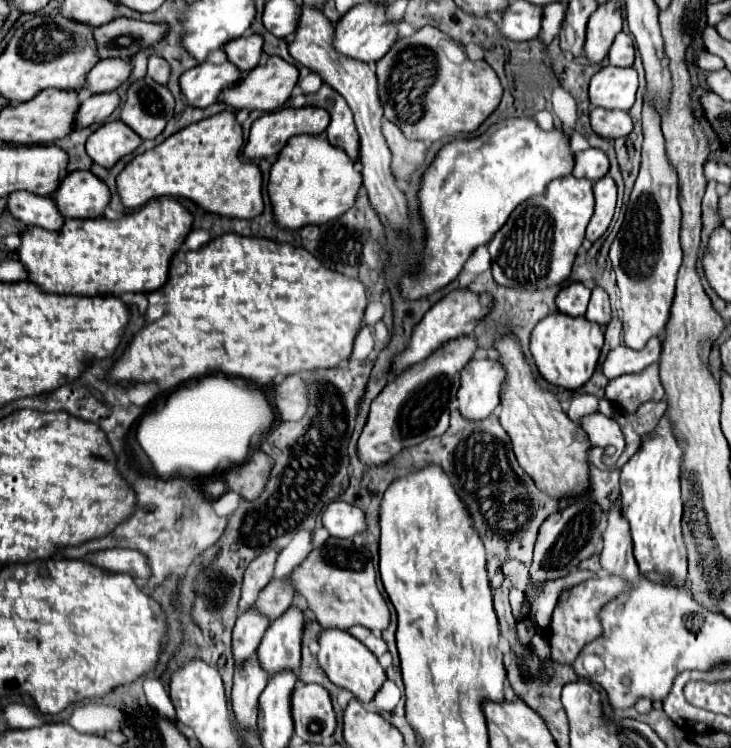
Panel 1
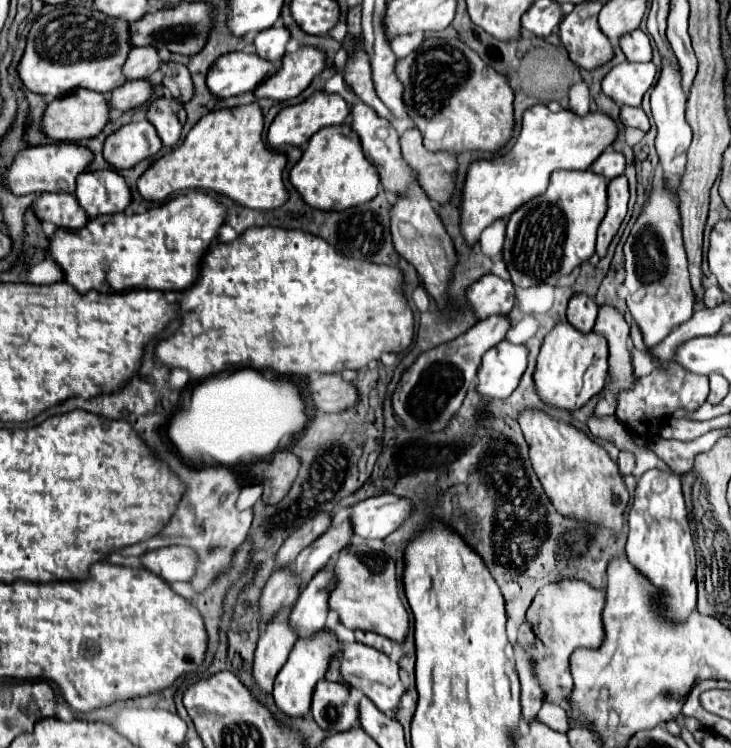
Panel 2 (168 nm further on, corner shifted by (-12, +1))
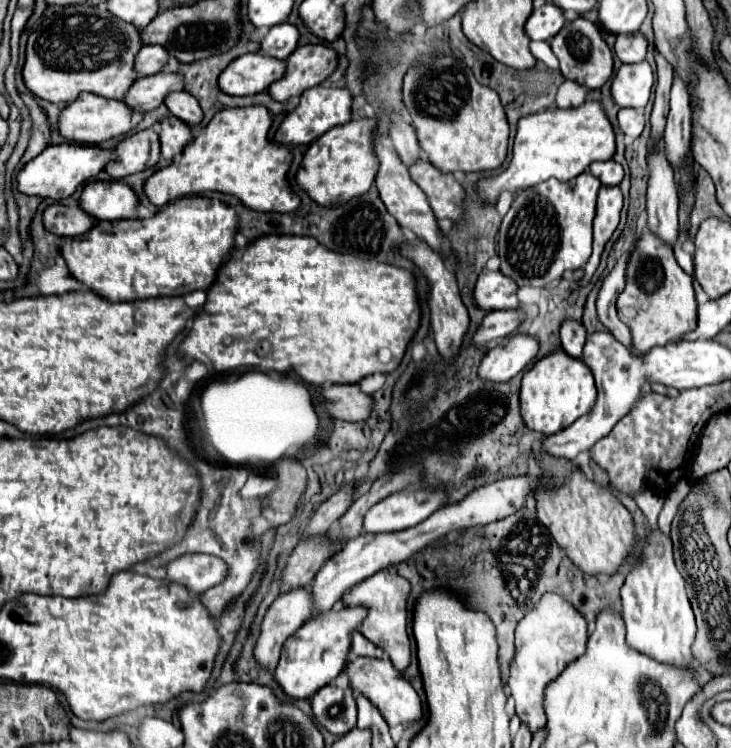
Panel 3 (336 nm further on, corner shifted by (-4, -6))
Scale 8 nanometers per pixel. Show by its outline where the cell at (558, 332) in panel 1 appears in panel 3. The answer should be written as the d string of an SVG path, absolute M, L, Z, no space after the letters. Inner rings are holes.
M562 350L540 358L522 378L520 406L524 422L542 434L556 434L586 414L596 402L596 386L592 370L580 360L570 358Z

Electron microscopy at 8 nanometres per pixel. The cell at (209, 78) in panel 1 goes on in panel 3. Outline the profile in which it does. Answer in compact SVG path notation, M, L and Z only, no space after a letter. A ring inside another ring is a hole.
M244 54L232 60L218 78L218 88L230 96L252 96L266 92L272 82L284 74L284 60L256 54Z

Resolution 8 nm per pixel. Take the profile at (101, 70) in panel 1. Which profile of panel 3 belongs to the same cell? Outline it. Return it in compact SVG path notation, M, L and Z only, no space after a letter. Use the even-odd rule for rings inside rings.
M142 46L134 60L134 70L138 76L150 76L160 72L160 68L166 64L168 52L162 46Z

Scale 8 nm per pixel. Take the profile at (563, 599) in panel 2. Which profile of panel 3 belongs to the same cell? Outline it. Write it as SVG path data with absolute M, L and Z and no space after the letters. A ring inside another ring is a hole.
M544 594L536 606L532 606L516 626L516 652L510 662L510 694L516 700L516 714L522 722L530 726L530 732L536 732L546 724L544 714L544 690L548 682L564 670L568 662L580 658L586 650L586 620L584 616L568 604L558 594Z

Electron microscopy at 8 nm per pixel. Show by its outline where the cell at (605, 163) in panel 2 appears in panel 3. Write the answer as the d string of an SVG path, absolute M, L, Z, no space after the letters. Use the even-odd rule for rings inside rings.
M606 160L606 162L592 162L590 164L590 172L592 176L596 176L602 184L606 186L616 186L620 184L620 180L624 178L624 170L618 162L614 160Z

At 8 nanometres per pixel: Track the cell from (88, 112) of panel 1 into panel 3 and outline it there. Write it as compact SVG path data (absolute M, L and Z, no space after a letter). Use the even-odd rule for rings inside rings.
M154 74L138 78L124 96L124 104L134 112L154 110L164 102L168 92L182 90L182 78L178 74Z

